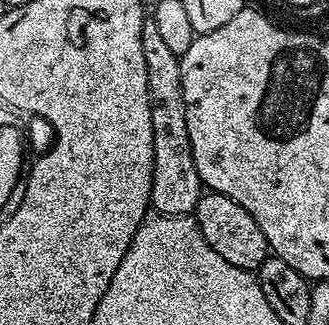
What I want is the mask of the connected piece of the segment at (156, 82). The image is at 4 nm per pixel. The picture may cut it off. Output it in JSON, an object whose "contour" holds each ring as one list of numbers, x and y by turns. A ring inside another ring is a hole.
{"contour":[[145,22,142,29,142,57,146,65,146,85,150,101,150,121,154,129,151,210,158,215,192,215,202,194,200,174,190,149,190,129,186,129,186,101,182,97,180,56,166,46,158,28]]}

